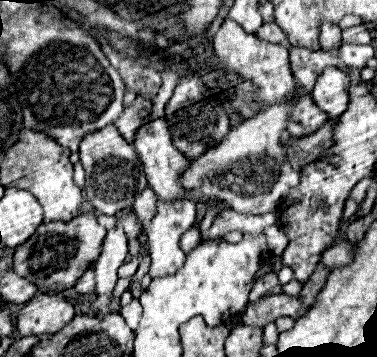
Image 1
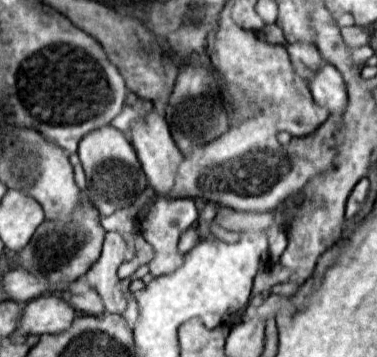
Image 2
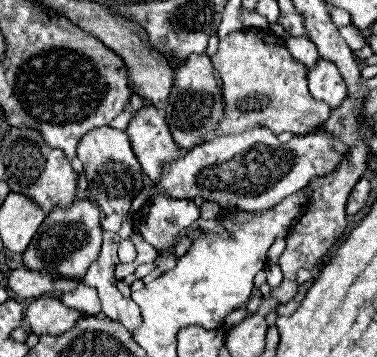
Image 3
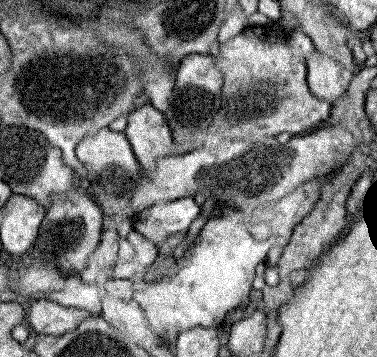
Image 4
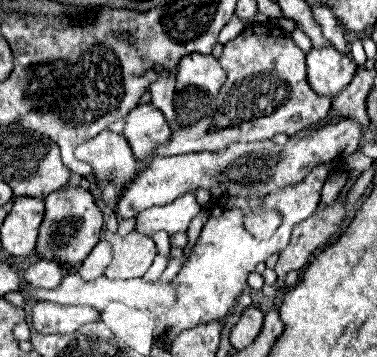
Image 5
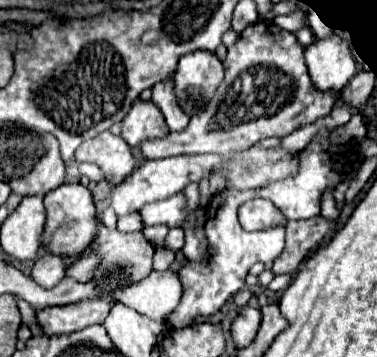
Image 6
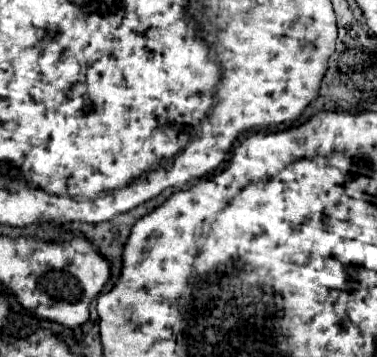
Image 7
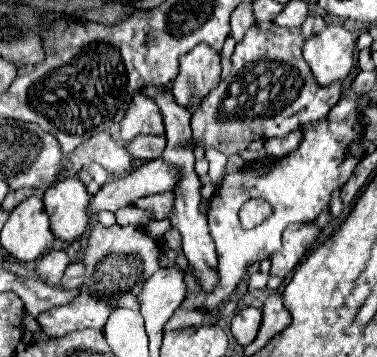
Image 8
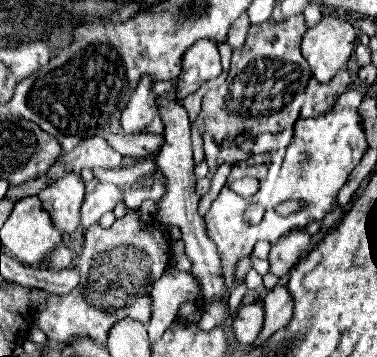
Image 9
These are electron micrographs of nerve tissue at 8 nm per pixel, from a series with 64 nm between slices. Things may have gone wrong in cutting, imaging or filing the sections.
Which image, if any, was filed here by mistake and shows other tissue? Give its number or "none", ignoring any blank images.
7

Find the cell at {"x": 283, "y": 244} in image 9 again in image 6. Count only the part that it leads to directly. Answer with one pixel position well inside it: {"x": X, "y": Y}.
{"x": 302, "y": 237}

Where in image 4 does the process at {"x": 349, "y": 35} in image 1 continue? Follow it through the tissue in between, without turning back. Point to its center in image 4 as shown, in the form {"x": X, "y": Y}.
{"x": 339, "y": 31}

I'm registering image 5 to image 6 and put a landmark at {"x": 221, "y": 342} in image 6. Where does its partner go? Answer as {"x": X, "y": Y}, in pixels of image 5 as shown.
{"x": 221, "y": 342}

